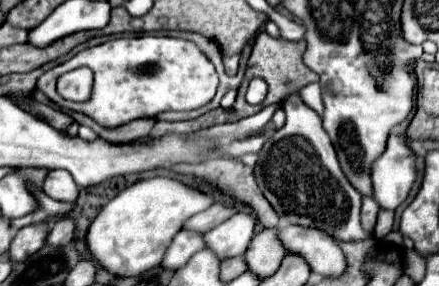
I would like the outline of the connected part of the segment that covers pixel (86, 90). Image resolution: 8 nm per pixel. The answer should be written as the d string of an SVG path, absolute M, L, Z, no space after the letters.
M79 67L79 69L69 71L59 77L57 91L65 99L85 101L85 99L89 99L91 85L93 85L93 71L87 67Z

